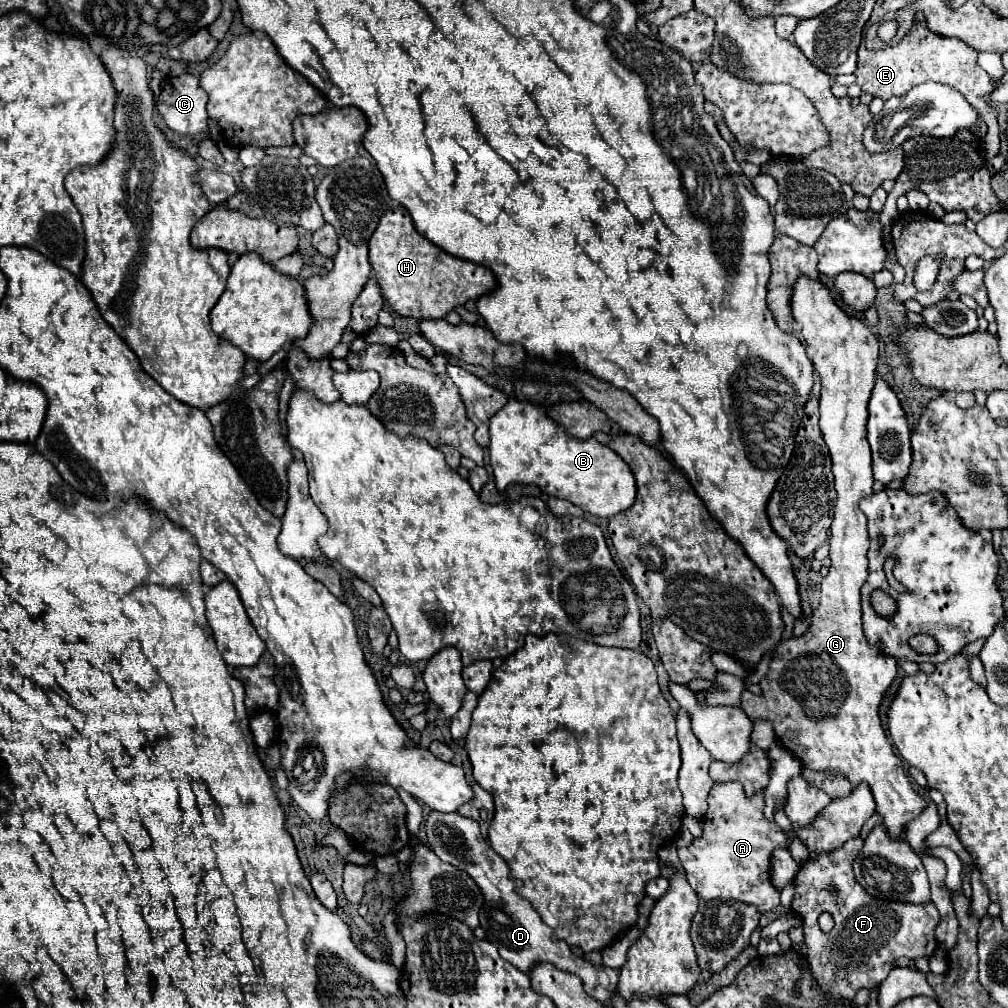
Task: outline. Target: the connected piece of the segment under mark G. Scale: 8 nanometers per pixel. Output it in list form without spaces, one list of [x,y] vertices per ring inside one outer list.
[[[801,275],[791,285],[791,315],[801,329],[801,339],[807,345],[809,357],[819,371],[821,377],[821,419],[819,427],[823,433],[823,441],[831,455],[831,467],[835,477],[837,501],[835,513],[831,523],[831,537],[829,537],[829,559],[831,567],[827,577],[821,583],[821,601],[819,607],[813,611],[811,627],[801,637],[789,637],[777,645],[771,655],[769,671],[765,681],[759,681],[761,695],[743,693],[741,709],[747,713],[751,721],[767,719],[773,723],[775,735],[779,743],[791,751],[797,759],[801,759],[803,767],[811,771],[839,771],[843,773],[853,787],[861,781],[869,783],[877,813],[883,817],[883,825],[889,829],[889,835],[895,839],[905,837],[903,827],[911,819],[915,819],[923,809],[925,801],[913,791],[905,771],[901,757],[895,755],[879,717],[879,705],[883,693],[889,689],[897,675],[897,661],[883,651],[873,651],[871,643],[861,629],[861,587],[867,581],[867,551],[869,551],[869,537],[867,537],[867,519],[859,509],[861,497],[869,497],[873,493],[873,469],[871,469],[871,449],[867,443],[867,403],[871,397],[871,389],[875,385],[875,367],[877,367],[877,353],[879,343],[877,337],[869,331],[869,327],[859,321],[857,317],[847,315],[833,299],[829,289],[819,279],[807,279]]]

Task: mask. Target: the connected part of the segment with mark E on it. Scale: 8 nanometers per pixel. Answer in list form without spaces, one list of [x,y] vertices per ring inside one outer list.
[[[925,17],[915,19],[911,33],[899,45],[885,47],[881,51],[871,51],[861,43],[857,55],[859,59],[855,69],[855,83],[863,91],[869,91],[873,97],[881,97],[883,101],[887,101],[889,97],[905,95],[923,81],[939,81],[955,87],[973,107],[977,107],[985,121],[993,121],[999,115],[997,107],[993,107],[993,103],[987,101],[987,95],[993,93],[993,81],[979,67],[977,53],[959,39],[939,37],[933,31],[929,31]]]

